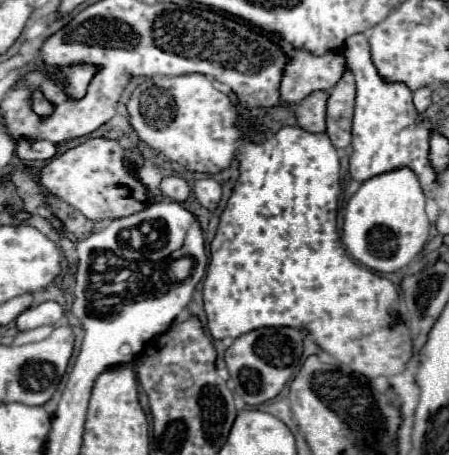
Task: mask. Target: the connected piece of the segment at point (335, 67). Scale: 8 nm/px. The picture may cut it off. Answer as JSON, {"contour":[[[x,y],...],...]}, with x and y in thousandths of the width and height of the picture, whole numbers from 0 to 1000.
{"contour":[[[639,95],[621,99],[644,125],[621,187],[621,209],[635,226],[666,226],[702,200],[737,200],[768,156],[768,130],[755,116],[728,116],[706,125],[653,108]]]}

